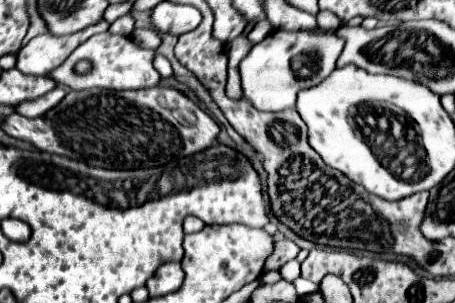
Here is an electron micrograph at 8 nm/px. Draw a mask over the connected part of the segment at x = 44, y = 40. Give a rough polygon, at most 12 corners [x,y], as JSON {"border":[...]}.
{"border":[[100,21],[72,35],[38,35],[20,51],[16,69],[48,75],[96,33]]}

